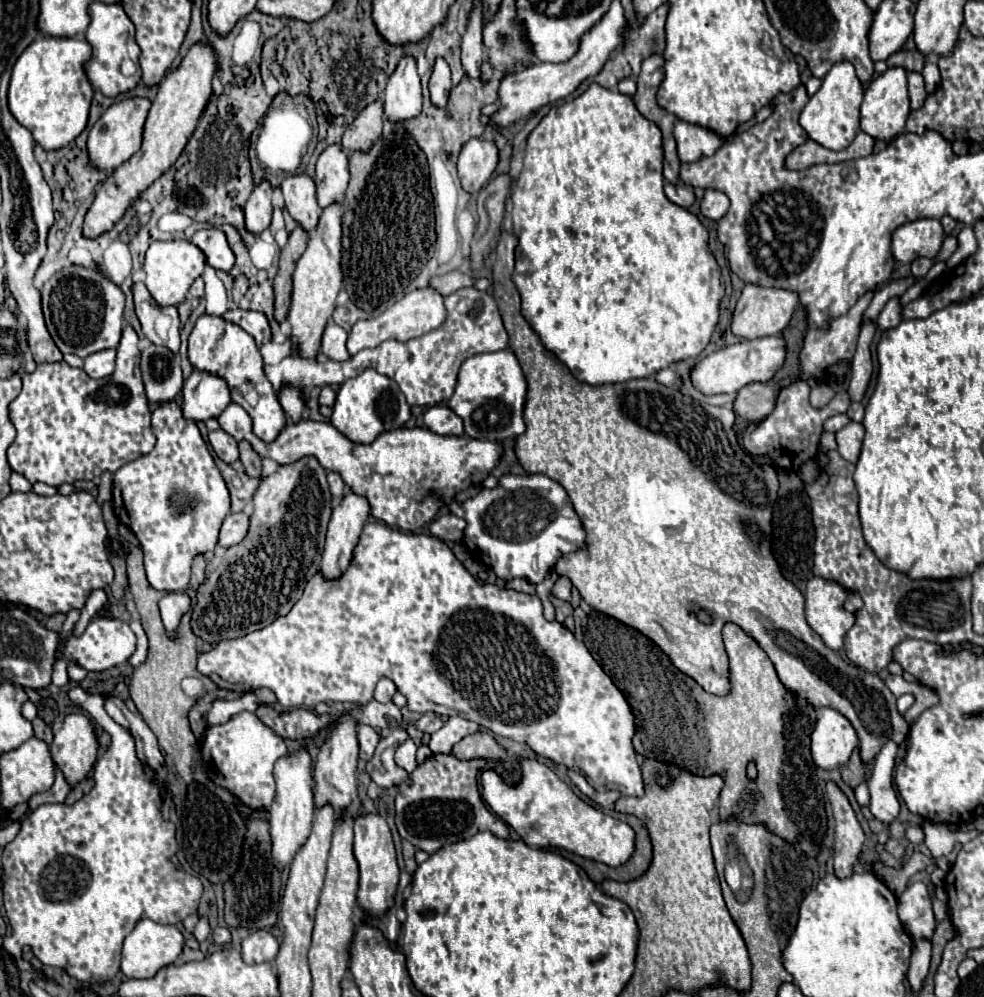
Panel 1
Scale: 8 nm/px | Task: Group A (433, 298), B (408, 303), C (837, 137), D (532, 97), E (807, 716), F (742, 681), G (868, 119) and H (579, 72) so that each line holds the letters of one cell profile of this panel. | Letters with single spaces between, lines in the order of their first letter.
A B
C
D H
E F
G

